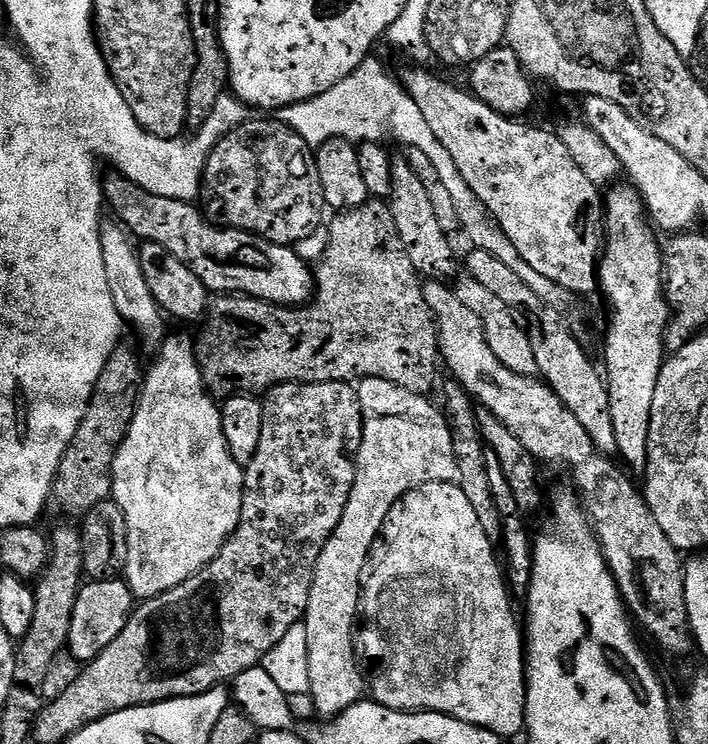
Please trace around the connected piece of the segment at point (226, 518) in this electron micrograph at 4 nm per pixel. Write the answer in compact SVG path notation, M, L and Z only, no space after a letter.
M169 335L155 353L156 361L147 365L144 373L144 382L140 389L140 400L136 404L136 413L126 430L126 438L120 443L116 451L114 466L112 467L112 495L116 505L126 514L128 527L128 567L126 579L133 596L137 601L153 600L158 594L166 590L174 590L186 578L198 574L222 550L222 546L232 537L232 531L240 524L240 515L244 505L244 474L245 469L230 454L226 446L226 438L222 434L222 418L220 417L220 404L214 399L200 373L200 364L196 360L196 345L191 339L184 336Z

